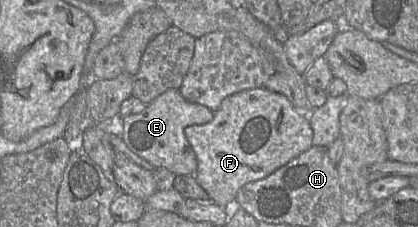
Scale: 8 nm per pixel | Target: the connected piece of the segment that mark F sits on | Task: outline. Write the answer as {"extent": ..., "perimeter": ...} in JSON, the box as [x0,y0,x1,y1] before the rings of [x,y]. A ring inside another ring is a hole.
{"extent":[184,87,313,209],"perimeter":[[[264,87],[226,97],[211,122],[187,126],[184,134],[197,158],[196,181],[207,192],[210,200],[224,209],[236,200],[242,186],[269,176],[313,146],[313,131],[308,115],[297,110],[285,96]]]}

